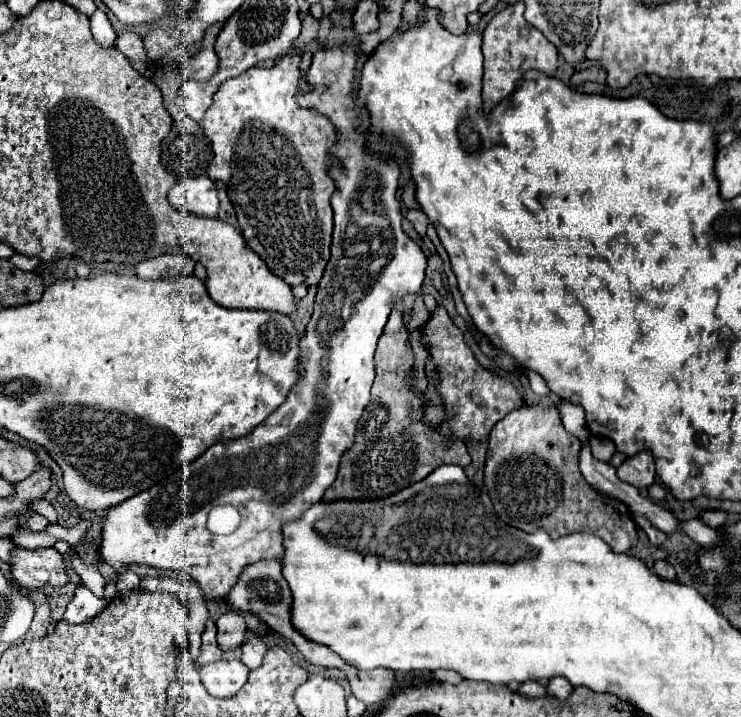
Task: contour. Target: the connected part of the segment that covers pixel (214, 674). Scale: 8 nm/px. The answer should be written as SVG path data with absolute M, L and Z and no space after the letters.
M219 660L199 668L201 682L215 698L229 698L237 694L247 682L247 666L241 660Z

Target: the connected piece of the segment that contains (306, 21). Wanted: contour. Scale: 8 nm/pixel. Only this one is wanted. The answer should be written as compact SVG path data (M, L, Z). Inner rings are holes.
M301 12L299 14L299 18L301 18L301 24L303 24L303 30L301 30L301 34L299 34L299 38L295 40L295 48L305 48L307 44L311 44L315 38L317 38L317 32L319 32L319 20L317 18L313 18L309 12Z

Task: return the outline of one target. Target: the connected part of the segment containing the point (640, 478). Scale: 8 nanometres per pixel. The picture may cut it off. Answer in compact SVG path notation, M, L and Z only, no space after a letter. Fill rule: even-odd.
M643 450L631 458L627 458L619 468L617 476L635 486L635 488L647 488L655 480L655 466L653 466L653 454L649 450Z

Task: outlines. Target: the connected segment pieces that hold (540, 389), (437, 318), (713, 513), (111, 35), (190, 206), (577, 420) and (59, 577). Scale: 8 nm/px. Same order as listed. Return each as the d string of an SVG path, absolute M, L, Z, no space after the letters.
M525 370L525 374L529 376L531 390L533 390L535 394L539 394L539 396L547 396L547 394L549 394L549 388L545 386L545 380L541 380L541 376L539 376L539 374L535 374L535 372L529 372L529 370Z
M437 304L435 312L421 330L421 344L431 354L437 370L435 388L445 406L445 420L437 426L443 436L469 440L483 440L497 420L501 420L511 410L525 406L525 400L519 396L515 386L495 372L485 370L473 356L471 348L463 340L463 332L453 324L445 306Z
M705 510L699 518L707 524L707 526L711 526L711 528L719 528L723 522L725 522L725 512L719 512L719 510Z
M95 10L95 14L91 16L91 32L101 46L113 46L115 36L117 36L115 30L111 28L107 14L101 12L101 10Z
M207 176L181 178L171 188L169 202L187 214L197 214L197 216L205 216L205 218L213 218L219 210L217 186Z
M563 400L559 404L559 412L561 412L561 418L563 418L565 430L569 434L573 434L575 438L579 438L583 444L587 444L591 432L587 430L587 424L585 424L585 410L581 410L581 406L573 406L571 402Z
M55 548L13 550L13 578L21 588L65 588L69 584L67 560Z

